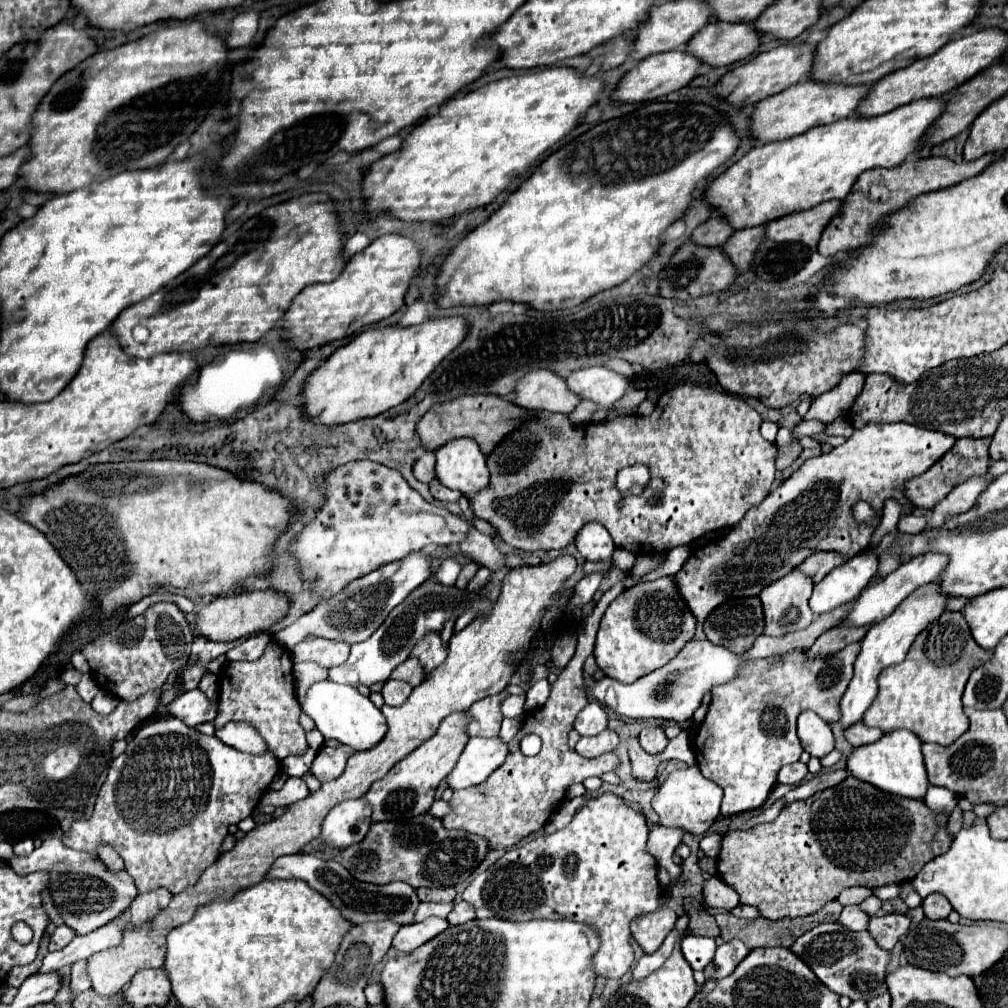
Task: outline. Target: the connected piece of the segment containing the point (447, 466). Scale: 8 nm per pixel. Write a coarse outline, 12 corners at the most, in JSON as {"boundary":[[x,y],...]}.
{"boundary":[[456,438],[436,452],[436,478],[464,496],[488,480],[476,440]]}

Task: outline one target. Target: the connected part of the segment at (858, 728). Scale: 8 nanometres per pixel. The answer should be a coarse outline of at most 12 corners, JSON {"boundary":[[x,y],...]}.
{"boundary":[[862,722],[844,732],[854,748],[866,746],[884,736],[880,728]]}

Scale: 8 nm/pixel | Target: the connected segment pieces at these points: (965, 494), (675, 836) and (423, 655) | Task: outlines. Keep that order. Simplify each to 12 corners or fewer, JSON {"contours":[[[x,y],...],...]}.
{"contours":[[[988,474],[958,484],[932,512],[928,528],[966,512],[990,484]],[[654,826],[648,852],[670,872],[676,884],[682,870],[674,868],[672,854],[684,836],[682,828]],[[438,634],[424,636],[412,650],[430,672],[446,660]]]}

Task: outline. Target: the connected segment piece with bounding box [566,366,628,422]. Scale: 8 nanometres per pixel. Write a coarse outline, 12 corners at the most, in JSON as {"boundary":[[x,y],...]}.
{"boundary":[[604,366],[578,368],[566,378],[576,396],[598,406],[592,422],[628,388],[622,374]]}

